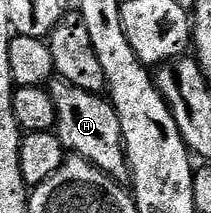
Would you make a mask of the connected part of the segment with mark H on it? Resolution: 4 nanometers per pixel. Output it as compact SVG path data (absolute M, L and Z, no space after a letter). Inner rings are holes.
M54 79L49 82L50 96L56 103L56 132L63 146L71 154L92 163L104 171L116 182L126 183L130 180L130 165L126 161L126 147L122 144L122 128L113 105L105 96L80 91L66 81Z

